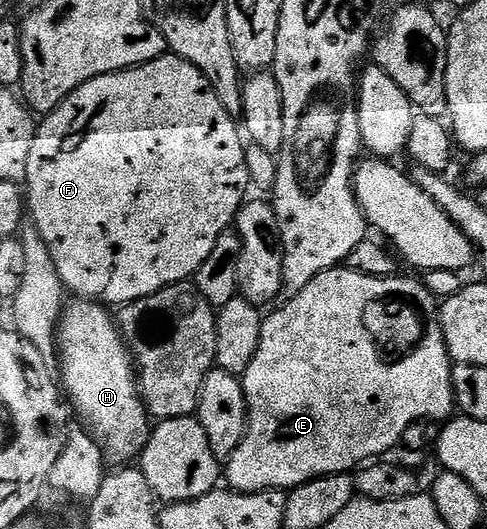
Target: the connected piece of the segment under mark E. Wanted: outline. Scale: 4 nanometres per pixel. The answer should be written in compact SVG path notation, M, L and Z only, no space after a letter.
M344 267L328 269L315 275L315 279L311 279L311 283L307 283L307 287L303 287L303 291L295 295L295 299L285 301L282 306L282 309L274 308L272 310L274 313L270 317L268 314L262 320L255 359L251 359L251 367L247 367L243 374L247 424L243 439L237 450L227 458L227 464L223 469L223 477L226 482L229 480L227 485L230 490L239 493L266 493L269 489L292 491L309 481L314 481L317 477L329 477L332 473L349 473L354 467L361 467L374 459L384 458L381 456L392 451L406 431L418 423L426 423L425 421L441 423L454 416L454 364L449 360L449 352L443 339L439 301L429 294L427 286L420 285L415 278L400 275L368 277Z

